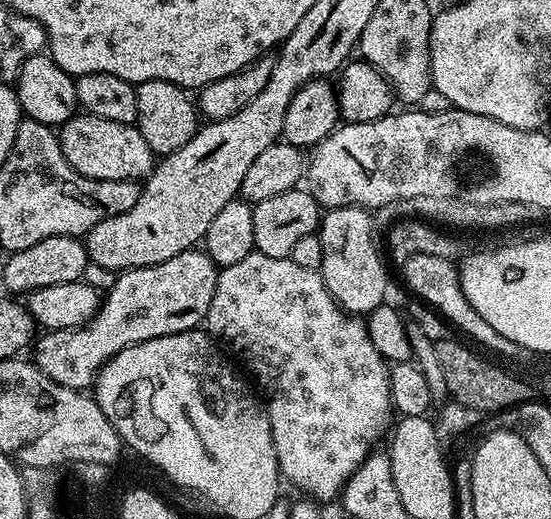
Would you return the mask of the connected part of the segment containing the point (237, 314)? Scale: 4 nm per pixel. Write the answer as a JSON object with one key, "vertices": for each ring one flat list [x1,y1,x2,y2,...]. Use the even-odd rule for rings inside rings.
{"vertices":[[255,250,248,254,248,258,240,258,240,262,235,262,232,266,219,271,216,294,212,294,212,306,208,306,204,328,214,337,215,341,221,342,231,353,234,351,242,359,241,367,247,373,250,371,258,379,259,386,266,391,264,407,272,426,272,442,276,446,276,458,281,479,285,483,287,480,288,483,295,484,302,491,299,493,318,502,330,500,333,496,334,499,341,497,342,488,348,482,348,478,352,478,352,474,356,474,358,467,370,457,371,452,375,451,377,444,374,443,382,435,385,437,391,431,392,419,390,420,390,416,395,415,394,402,390,393,391,365,380,354,380,350,376,350,376,346,372,346,372,338,366,329,366,320,343,312,341,306,332,298,328,286,322,281,321,271,313,272,307,270,305,266,296,266,296,262,292,262,288,258,268,258,268,254,260,254]]}

